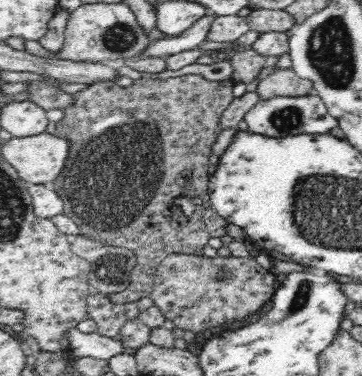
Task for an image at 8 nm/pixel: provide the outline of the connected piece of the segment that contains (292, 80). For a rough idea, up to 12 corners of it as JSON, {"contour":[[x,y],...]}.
{"contour":[[277,67],[259,80],[259,100],[314,94],[310,80]]}

